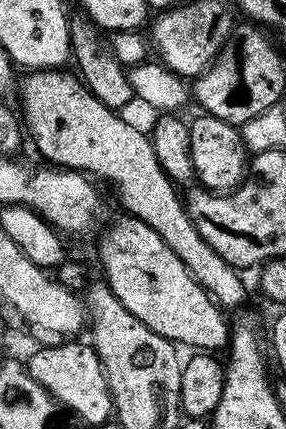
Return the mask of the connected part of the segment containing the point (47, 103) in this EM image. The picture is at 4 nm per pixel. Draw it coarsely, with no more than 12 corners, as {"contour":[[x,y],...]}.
{"contour":[[78,75],[18,81],[46,163],[119,191],[224,310],[240,273],[201,234],[150,135]]}

